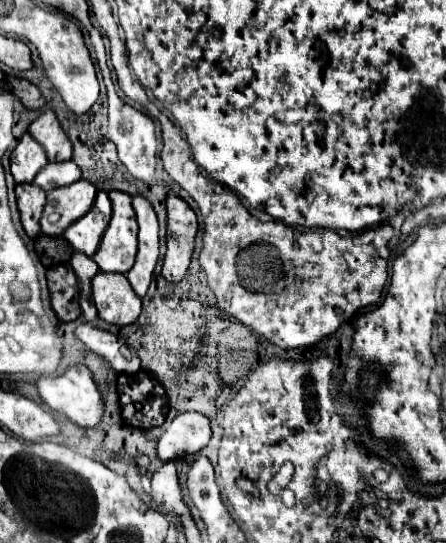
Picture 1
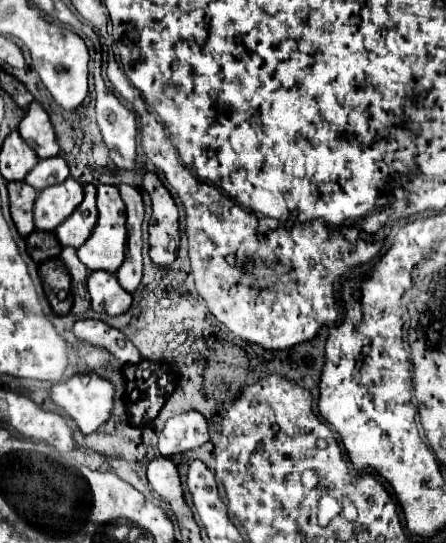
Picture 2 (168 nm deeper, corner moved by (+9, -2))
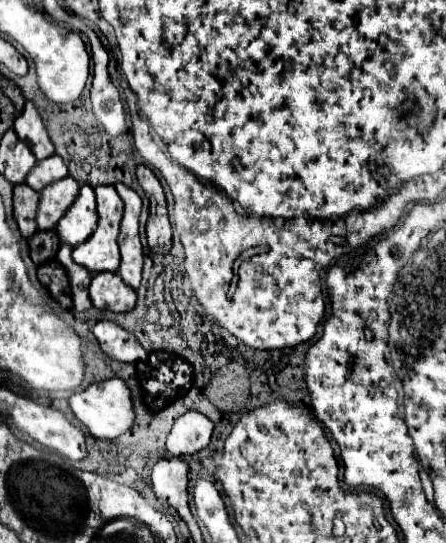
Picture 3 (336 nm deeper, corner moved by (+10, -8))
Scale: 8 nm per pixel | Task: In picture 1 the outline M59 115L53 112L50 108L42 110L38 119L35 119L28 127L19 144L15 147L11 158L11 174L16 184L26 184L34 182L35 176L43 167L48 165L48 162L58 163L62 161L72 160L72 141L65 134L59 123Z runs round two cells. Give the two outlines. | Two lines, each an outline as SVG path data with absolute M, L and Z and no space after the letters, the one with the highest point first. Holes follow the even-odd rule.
M47 107L28 127L28 132L41 144L51 163L72 160L72 141L65 134L58 118L59 115Z
M26 132L18 143L10 155L10 170L14 183L34 182L39 171L48 165L47 154L29 132Z

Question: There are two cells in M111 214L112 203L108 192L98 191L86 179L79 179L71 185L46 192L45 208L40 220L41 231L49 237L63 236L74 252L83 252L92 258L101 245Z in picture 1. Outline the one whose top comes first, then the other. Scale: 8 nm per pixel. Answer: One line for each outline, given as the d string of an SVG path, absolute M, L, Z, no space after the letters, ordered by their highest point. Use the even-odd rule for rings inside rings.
M86 179L46 192L45 208L40 220L42 234L62 236L69 225L91 210L97 192L98 189Z
M98 191L91 210L69 225L62 236L69 242L74 252L83 252L92 258L101 245L111 214L112 203L108 192Z

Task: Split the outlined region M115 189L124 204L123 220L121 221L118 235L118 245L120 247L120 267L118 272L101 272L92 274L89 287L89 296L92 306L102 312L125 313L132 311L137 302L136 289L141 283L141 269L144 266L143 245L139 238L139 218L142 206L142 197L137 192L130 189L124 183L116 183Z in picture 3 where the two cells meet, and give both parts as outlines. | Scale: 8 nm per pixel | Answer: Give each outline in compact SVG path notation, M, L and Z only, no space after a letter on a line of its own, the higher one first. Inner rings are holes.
M116 183L114 186L124 204L123 220L118 235L120 247L118 275L122 282L136 290L142 281L141 269L144 266L143 245L139 238L139 214L142 209L142 197L124 183Z
M118 272L92 274L89 296L92 306L102 312L125 313L132 311L137 302L135 290L122 282Z

